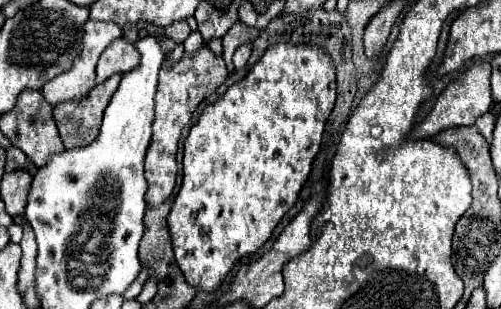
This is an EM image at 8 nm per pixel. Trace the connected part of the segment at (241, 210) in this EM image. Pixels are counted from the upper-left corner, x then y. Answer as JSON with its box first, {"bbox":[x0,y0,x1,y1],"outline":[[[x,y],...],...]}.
{"bbox":[168,46,336,290],"outline":[[[270,46],[244,80],[208,106],[184,140],[184,180],[168,214],[168,228],[176,264],[190,286],[216,290],[232,266],[246,254],[258,252],[272,236],[282,216],[298,200],[320,148],[324,124],[336,102],[334,66],[318,46]]]}

